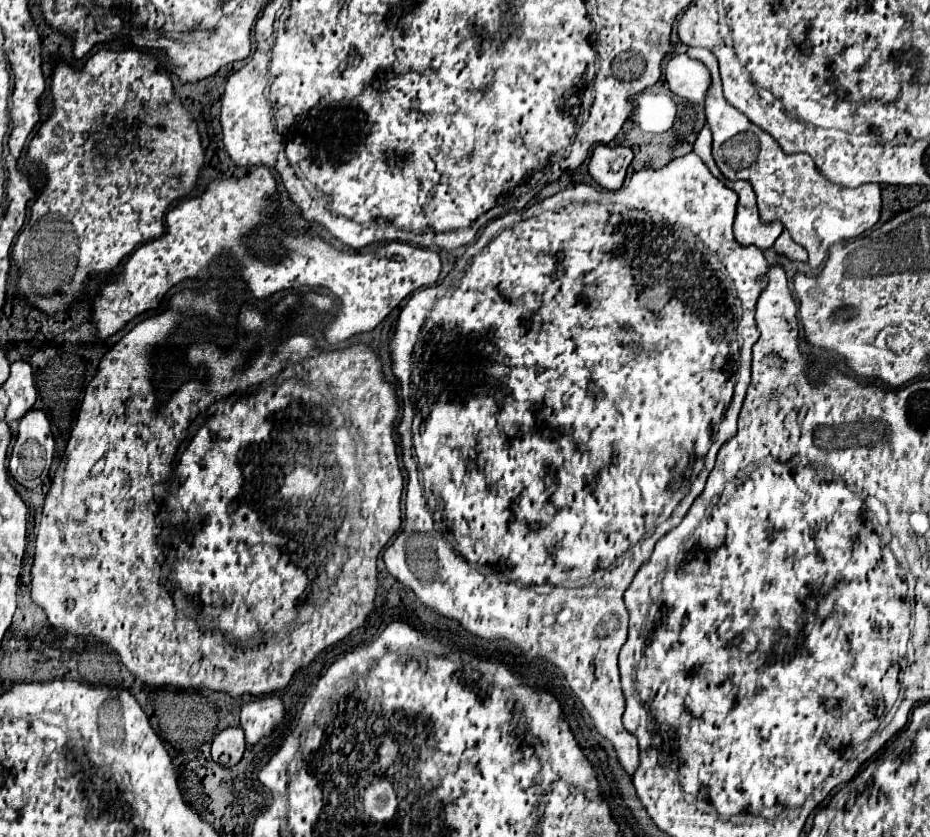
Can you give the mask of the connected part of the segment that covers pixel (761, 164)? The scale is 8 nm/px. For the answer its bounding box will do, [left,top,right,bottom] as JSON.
[688,47,880,267]

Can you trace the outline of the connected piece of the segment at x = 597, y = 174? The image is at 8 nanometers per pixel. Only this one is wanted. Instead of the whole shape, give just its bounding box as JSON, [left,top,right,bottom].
[588,145,632,191]

